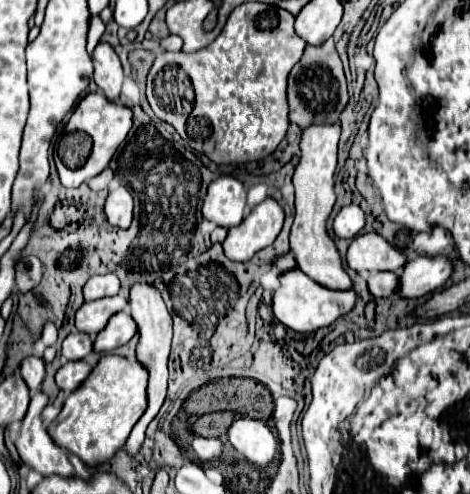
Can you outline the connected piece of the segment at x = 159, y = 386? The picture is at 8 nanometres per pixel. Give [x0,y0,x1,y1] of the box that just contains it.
[126,284,172,454]

